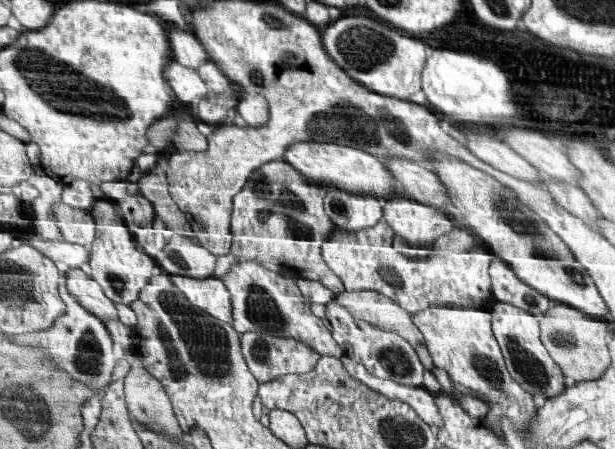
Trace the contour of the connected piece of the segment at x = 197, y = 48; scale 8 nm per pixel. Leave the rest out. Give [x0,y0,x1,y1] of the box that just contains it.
[168,28,211,69]

